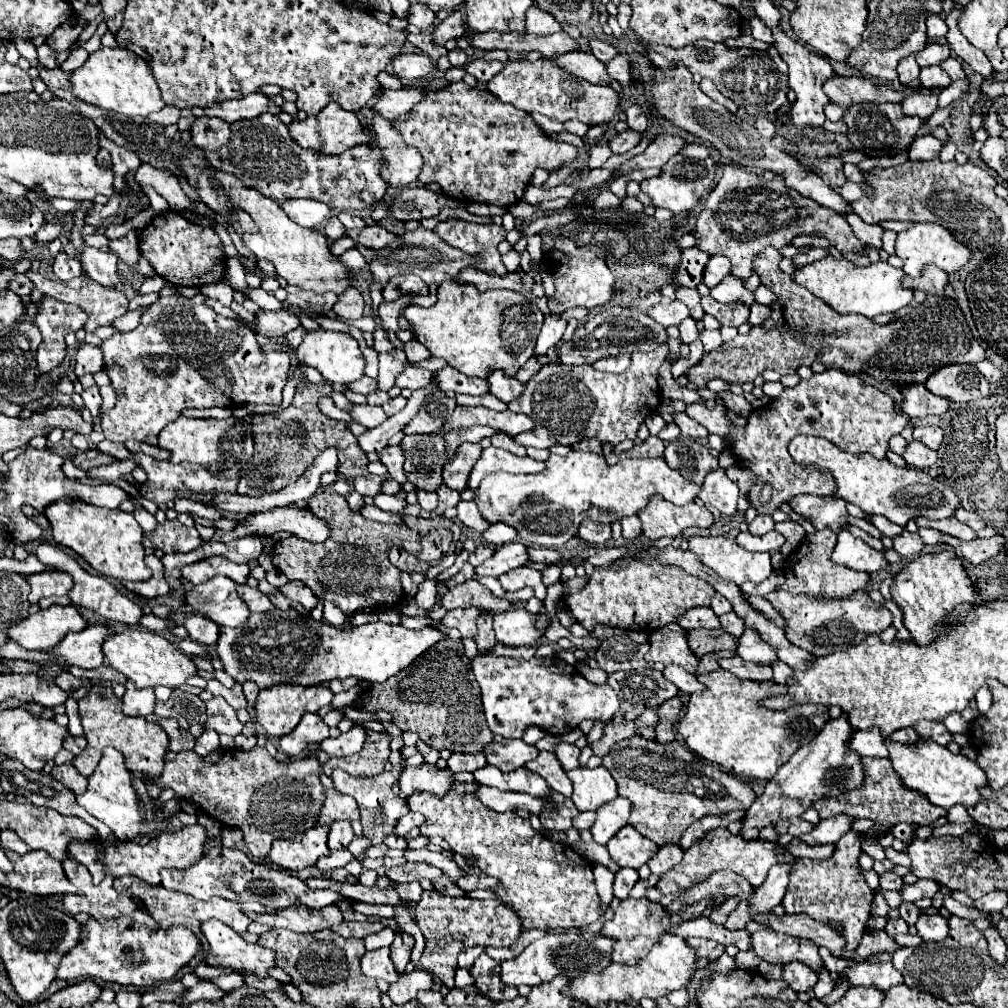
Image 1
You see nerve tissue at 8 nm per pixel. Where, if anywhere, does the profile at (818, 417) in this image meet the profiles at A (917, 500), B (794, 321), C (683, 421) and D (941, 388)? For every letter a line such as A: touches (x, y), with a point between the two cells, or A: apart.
A: touches (818, 465)
B: touches (844, 370)
C: touches (697, 421)
D: apart

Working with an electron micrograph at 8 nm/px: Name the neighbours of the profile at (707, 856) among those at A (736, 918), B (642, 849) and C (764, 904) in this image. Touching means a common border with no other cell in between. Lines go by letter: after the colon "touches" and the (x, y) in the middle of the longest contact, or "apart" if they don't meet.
A: apart
B: apart
C: touches (768, 873)

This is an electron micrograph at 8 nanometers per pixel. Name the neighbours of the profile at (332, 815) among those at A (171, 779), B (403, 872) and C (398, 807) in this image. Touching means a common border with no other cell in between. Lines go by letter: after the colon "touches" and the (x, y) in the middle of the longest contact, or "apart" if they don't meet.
A: touches (322, 807)
B: apart
C: touches (353, 799)

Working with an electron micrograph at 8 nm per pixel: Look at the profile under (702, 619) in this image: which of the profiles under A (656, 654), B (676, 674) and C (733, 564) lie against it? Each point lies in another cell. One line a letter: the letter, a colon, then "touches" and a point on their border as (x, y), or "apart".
A: touches (682, 627)
B: apart
C: apart

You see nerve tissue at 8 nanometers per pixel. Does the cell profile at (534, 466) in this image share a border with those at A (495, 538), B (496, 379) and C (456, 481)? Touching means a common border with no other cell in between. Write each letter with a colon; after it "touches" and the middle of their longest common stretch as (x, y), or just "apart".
A: apart
B: apart
C: touches (474, 467)

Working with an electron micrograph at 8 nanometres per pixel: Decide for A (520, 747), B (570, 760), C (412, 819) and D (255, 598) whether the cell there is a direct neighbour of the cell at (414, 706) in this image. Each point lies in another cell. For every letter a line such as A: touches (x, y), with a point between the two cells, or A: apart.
A: touches (487, 745)
B: apart
C: apart
D: apart

